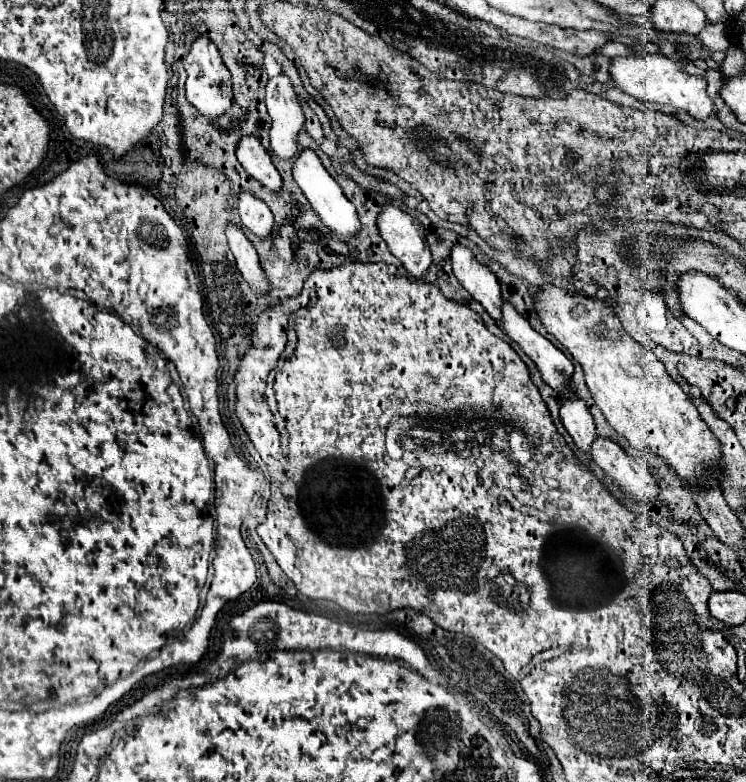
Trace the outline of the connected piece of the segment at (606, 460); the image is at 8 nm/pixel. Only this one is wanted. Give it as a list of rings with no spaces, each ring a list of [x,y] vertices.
[[[595,438],[591,444],[593,460],[615,480],[635,502],[655,502],[659,486],[643,458],[629,456],[619,444],[607,438]]]

